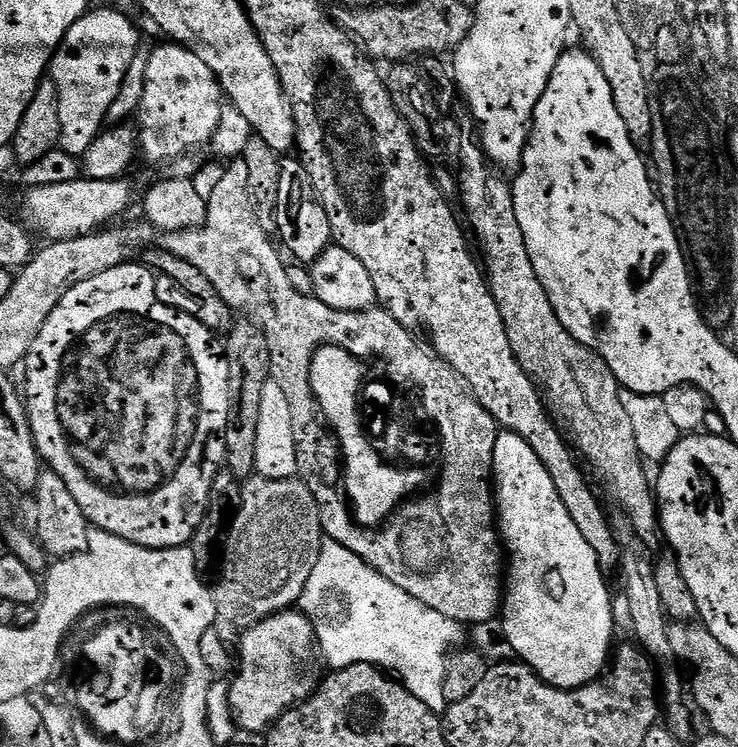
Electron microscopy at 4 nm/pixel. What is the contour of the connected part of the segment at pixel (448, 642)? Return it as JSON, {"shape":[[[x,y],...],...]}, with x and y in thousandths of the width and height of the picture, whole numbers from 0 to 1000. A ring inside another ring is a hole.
{"shape":[[[444,723],[431,742],[431,758],[425,758],[425,768],[420,768],[420,779],[415,779],[415,790],[409,790],[409,801],[404,810],[405,818],[411,819],[428,850],[428,861],[431,863],[432,877],[446,890],[446,896],[472,894],[476,889],[508,889],[511,894],[522,901],[530,902],[541,909],[549,921],[556,924],[556,929],[561,929],[561,934],[566,934],[566,940],[577,940],[577,945],[583,945],[583,950],[596,956],[606,949],[608,941],[602,928],[602,909],[604,908],[604,886],[610,874],[619,866],[618,862],[623,857],[625,837],[617,830],[604,827],[604,822],[593,822],[593,817],[583,817],[583,811],[577,811],[572,806],[566,806],[566,801],[556,801],[556,795],[550,795],[550,790],[545,790],[539,784],[534,784],[534,779],[528,779],[528,774],[518,774],[518,768],[512,768],[512,763],[507,763],[496,752],[491,752],[491,747],[485,747],[485,742],[480,742],[474,736],[469,736],[469,731],[463,731],[458,726]]]}

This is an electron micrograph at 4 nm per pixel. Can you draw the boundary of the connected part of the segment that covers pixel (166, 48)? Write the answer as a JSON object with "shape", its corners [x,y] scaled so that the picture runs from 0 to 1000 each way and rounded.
{"shape":[[[222,56],[218,64],[205,66],[198,91],[198,120],[192,120],[192,137],[187,151],[188,207],[196,209],[206,220],[222,220],[226,214],[238,217],[253,210],[260,206],[255,203],[274,197],[275,193],[278,197],[295,174],[305,143],[306,127],[298,119],[290,94],[285,94],[285,88],[279,88],[279,83],[268,78],[268,72],[237,56]]]}

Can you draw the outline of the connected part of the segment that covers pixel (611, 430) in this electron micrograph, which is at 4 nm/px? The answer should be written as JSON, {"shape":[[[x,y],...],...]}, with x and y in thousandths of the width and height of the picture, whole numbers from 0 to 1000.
{"shape":[[[634,163],[623,177],[623,268],[629,272],[629,284],[634,288],[641,308],[645,309],[645,321],[656,336],[653,353],[659,360],[661,384],[667,398],[675,404],[691,463],[699,467],[699,483],[710,493],[710,499],[725,509],[749,564],[772,585],[779,604],[789,612],[799,632],[802,625],[801,636],[805,643],[808,636],[806,647],[816,659],[818,652],[817,663],[824,663],[840,679],[836,681],[859,704],[859,715],[864,715],[873,728],[888,731],[897,723],[892,671],[881,647],[881,637],[873,633],[875,617],[867,609],[864,592],[859,592],[859,569],[854,565],[854,554],[848,554],[848,544],[843,544],[840,513],[809,471],[789,463],[789,458],[778,454],[767,436],[756,431],[756,420],[751,420],[751,410],[745,410],[745,399],[740,399],[740,388],[734,388],[734,378],[729,378],[729,367],[724,367],[724,351],[718,351],[713,319],[707,319],[702,286],[696,286],[692,245],[687,240],[683,242],[676,234],[682,236],[656,205],[645,166]]]}

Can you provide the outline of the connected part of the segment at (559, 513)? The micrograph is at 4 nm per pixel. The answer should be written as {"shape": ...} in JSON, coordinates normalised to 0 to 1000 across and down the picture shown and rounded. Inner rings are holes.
{"shape":[[[701,578],[673,582],[667,629],[675,711],[688,743],[686,776],[694,780],[680,798],[683,851],[737,914],[766,924],[801,916],[820,898],[831,871],[832,798],[824,794],[821,768],[762,677],[751,640]]]}

